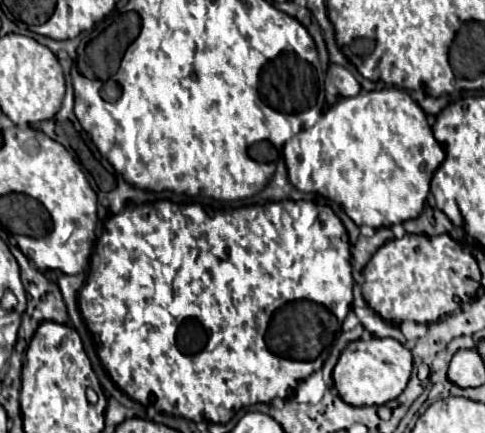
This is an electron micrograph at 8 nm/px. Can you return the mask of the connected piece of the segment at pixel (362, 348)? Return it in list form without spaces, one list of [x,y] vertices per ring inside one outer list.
[[[372,337],[371,340],[355,340],[355,342],[347,344],[347,348],[341,352],[339,362],[333,370],[333,380],[335,380],[335,388],[337,388],[339,396],[347,404],[351,404],[351,406],[381,406],[381,404],[395,400],[405,390],[411,370],[413,370],[411,352],[401,342],[397,342],[393,338]]]

